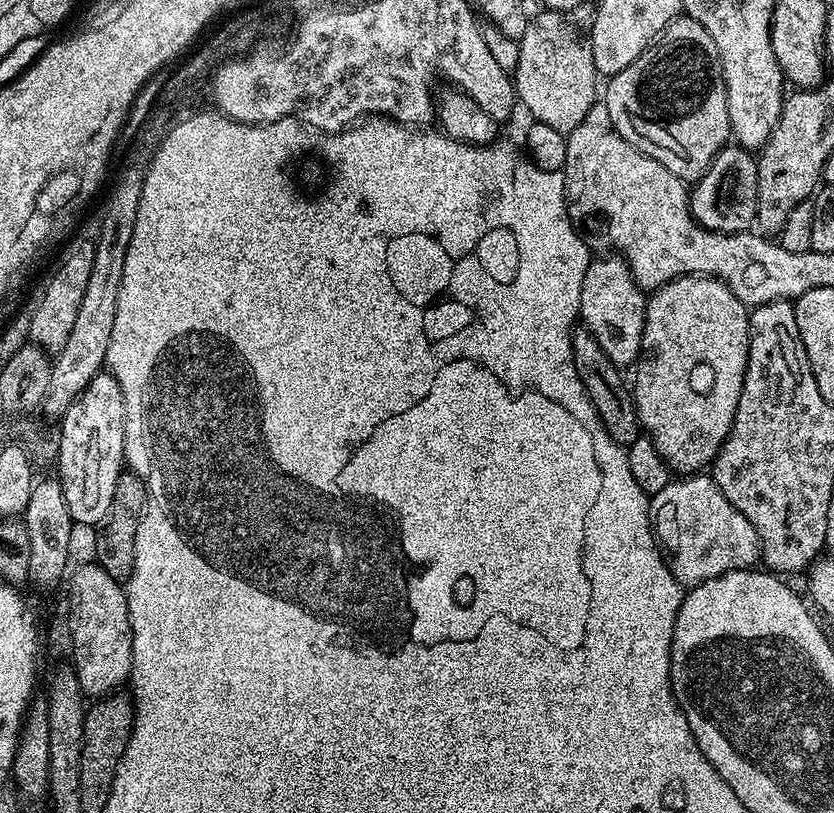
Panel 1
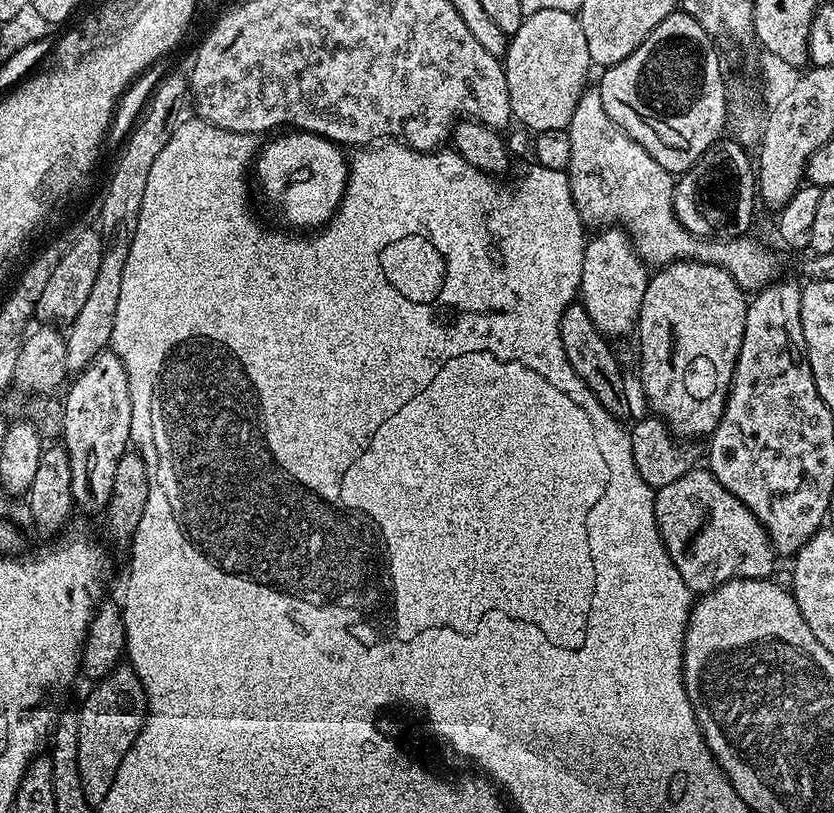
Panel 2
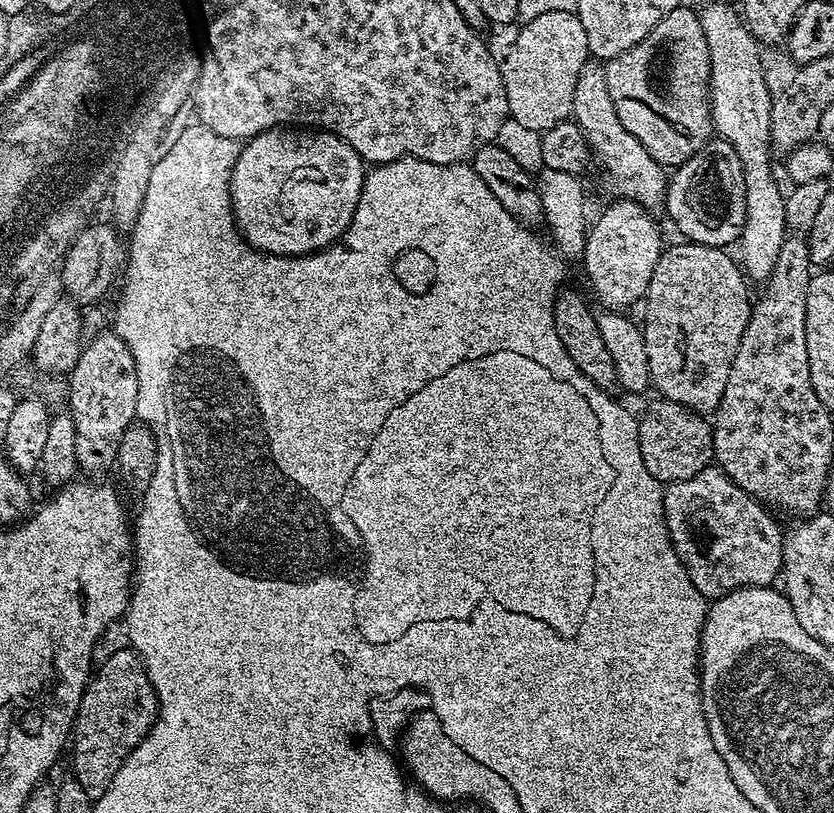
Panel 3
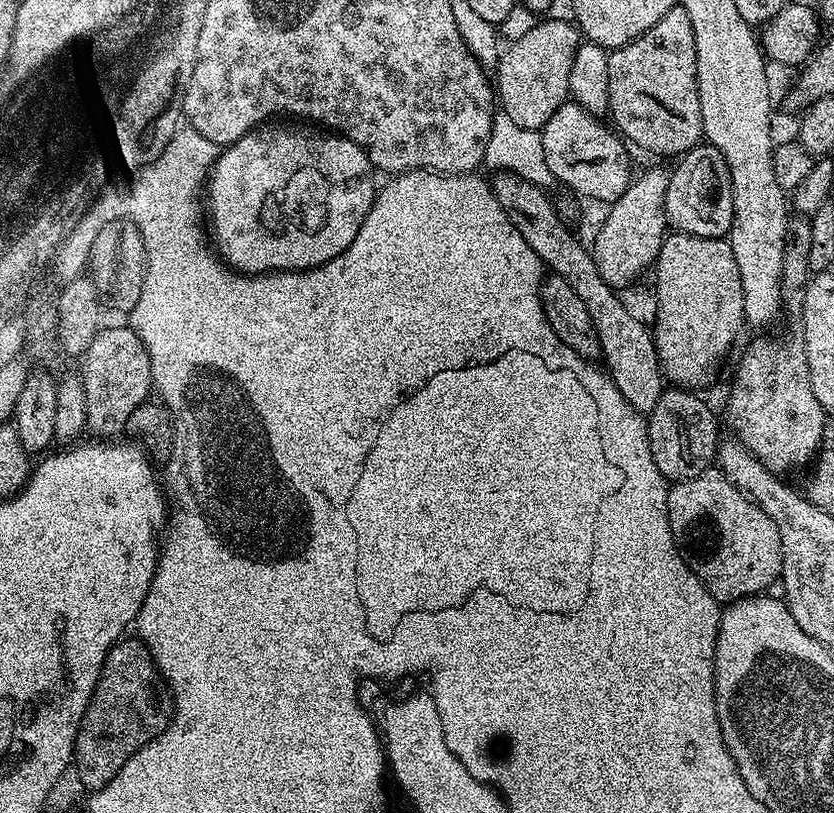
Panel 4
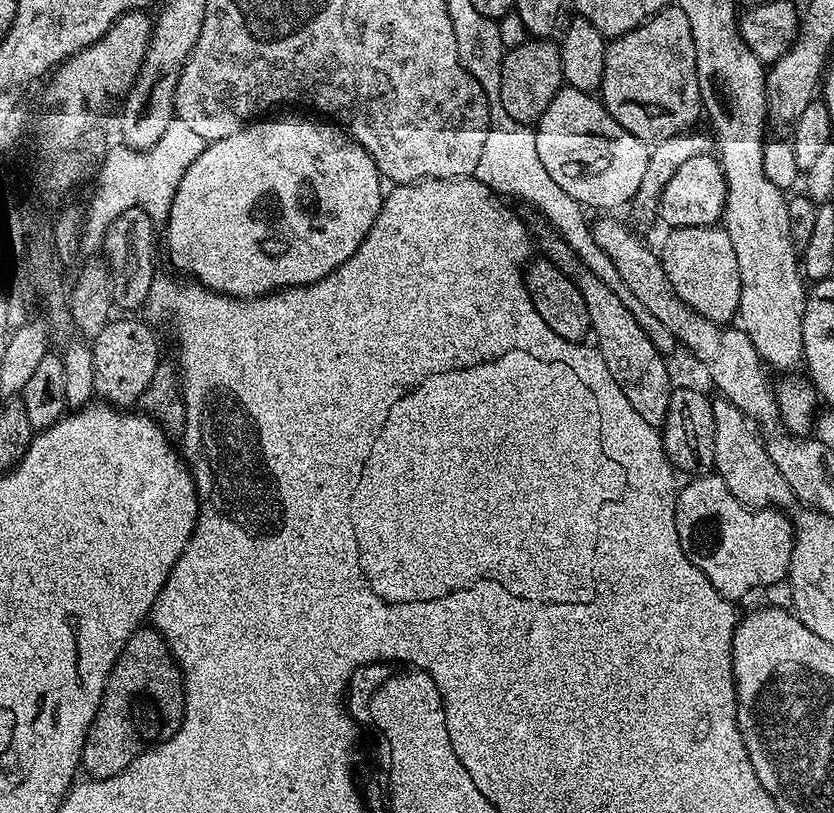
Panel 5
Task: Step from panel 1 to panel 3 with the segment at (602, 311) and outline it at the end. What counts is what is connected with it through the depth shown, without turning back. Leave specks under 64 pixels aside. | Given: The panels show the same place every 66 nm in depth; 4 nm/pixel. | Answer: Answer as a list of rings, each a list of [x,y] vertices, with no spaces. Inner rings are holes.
[[[623,198],[613,199],[613,204],[601,214],[597,220],[591,221],[584,238],[584,272],[592,283],[592,292],[601,300],[603,307],[608,310],[628,310],[637,300],[643,301],[648,294],[650,278],[654,275],[654,266],[658,266],[658,258],[662,251],[660,244],[660,228],[649,209],[635,204],[633,200]]]

